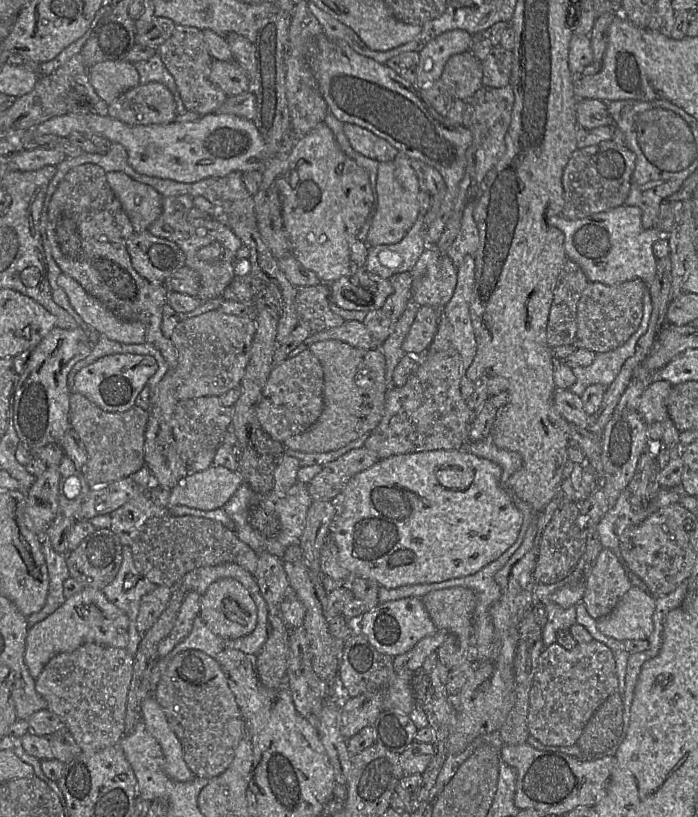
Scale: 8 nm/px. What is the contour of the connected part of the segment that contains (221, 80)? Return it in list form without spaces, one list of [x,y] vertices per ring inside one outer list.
[[[212,61],[209,80],[227,96],[236,96],[251,89],[247,74],[234,61]]]

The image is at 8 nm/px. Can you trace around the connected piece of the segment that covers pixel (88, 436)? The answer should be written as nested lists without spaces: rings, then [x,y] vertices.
[[[72,392],[69,422],[87,450],[87,461],[80,469],[91,487],[105,486],[111,482],[131,477],[145,466],[144,441],[148,412],[133,406],[125,412],[107,412],[84,395]]]

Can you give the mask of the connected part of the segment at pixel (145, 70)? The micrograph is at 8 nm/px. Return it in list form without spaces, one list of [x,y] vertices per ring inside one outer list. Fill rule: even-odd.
[[[156,53],[153,57],[145,61],[139,61],[134,64],[139,73],[139,84],[144,85],[149,82],[159,82],[165,85],[173,94],[176,103],[177,115],[187,112],[180,98],[174,78],[164,66],[160,56]]]

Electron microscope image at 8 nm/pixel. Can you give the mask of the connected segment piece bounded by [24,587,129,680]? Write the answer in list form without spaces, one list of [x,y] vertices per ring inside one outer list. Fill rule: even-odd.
[[[84,588],[66,598],[53,614],[29,628],[24,660],[32,678],[40,675],[48,661],[59,653],[72,652],[85,643],[126,648],[129,643],[129,617],[111,603],[101,589]]]

